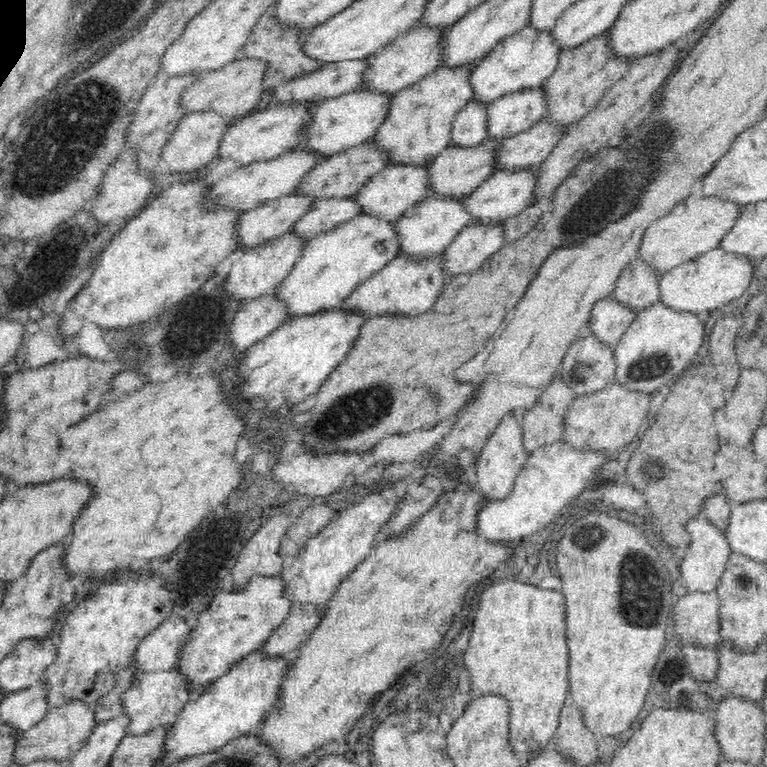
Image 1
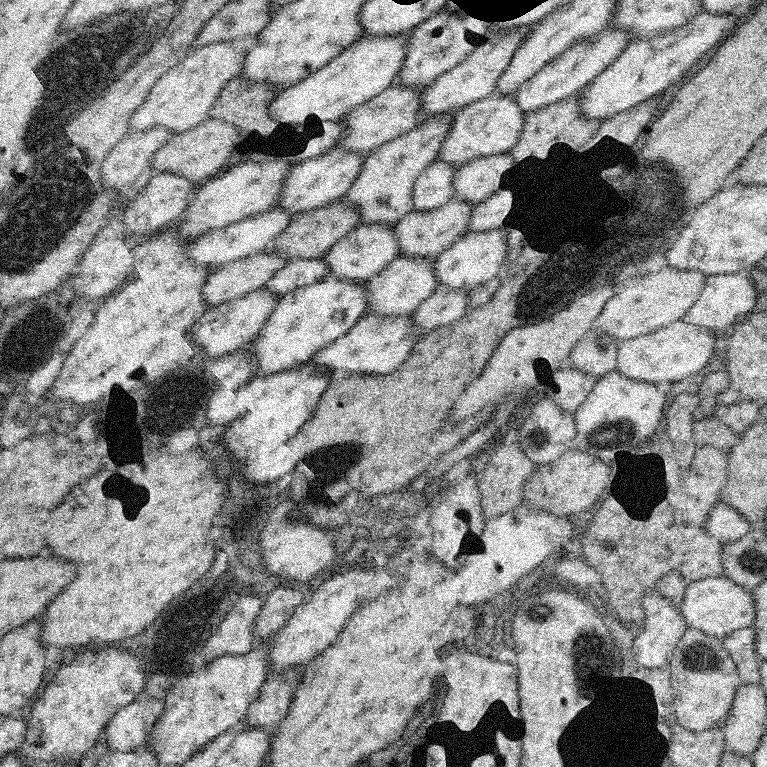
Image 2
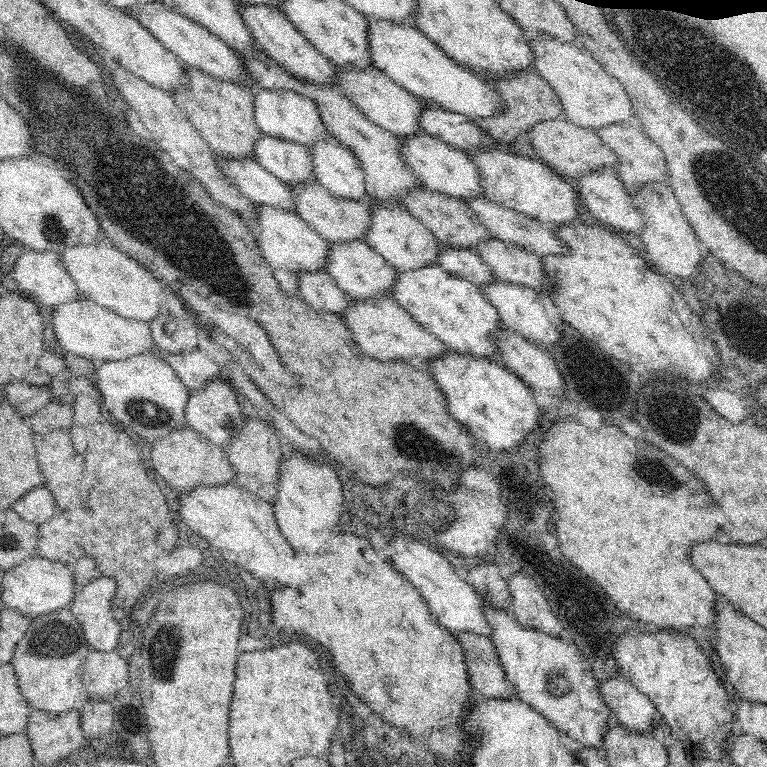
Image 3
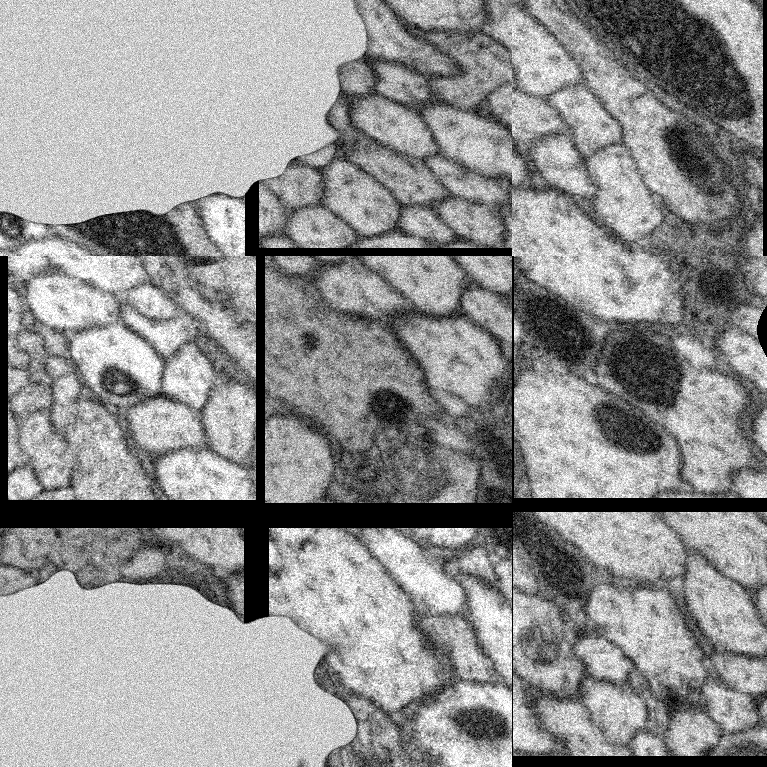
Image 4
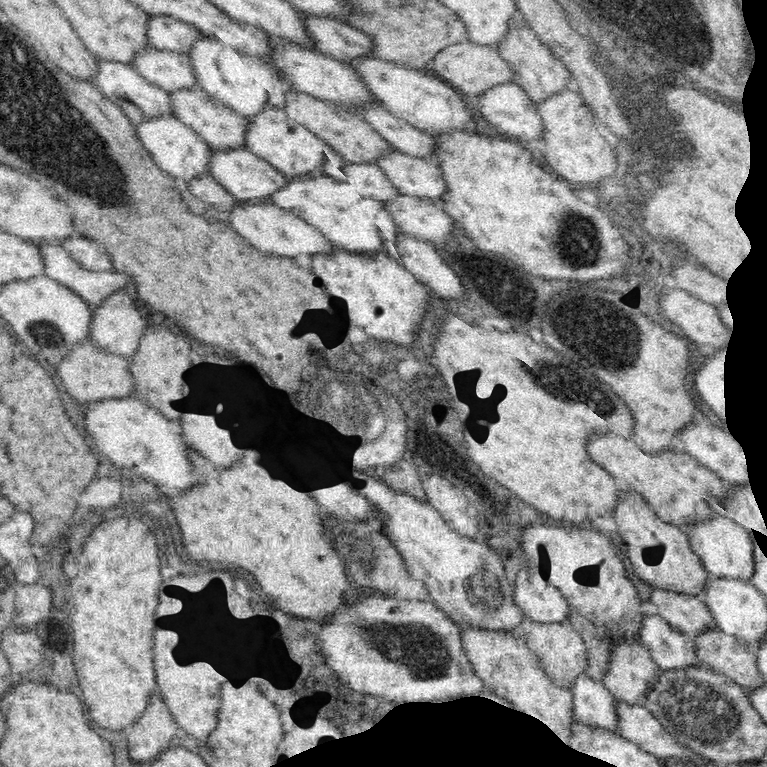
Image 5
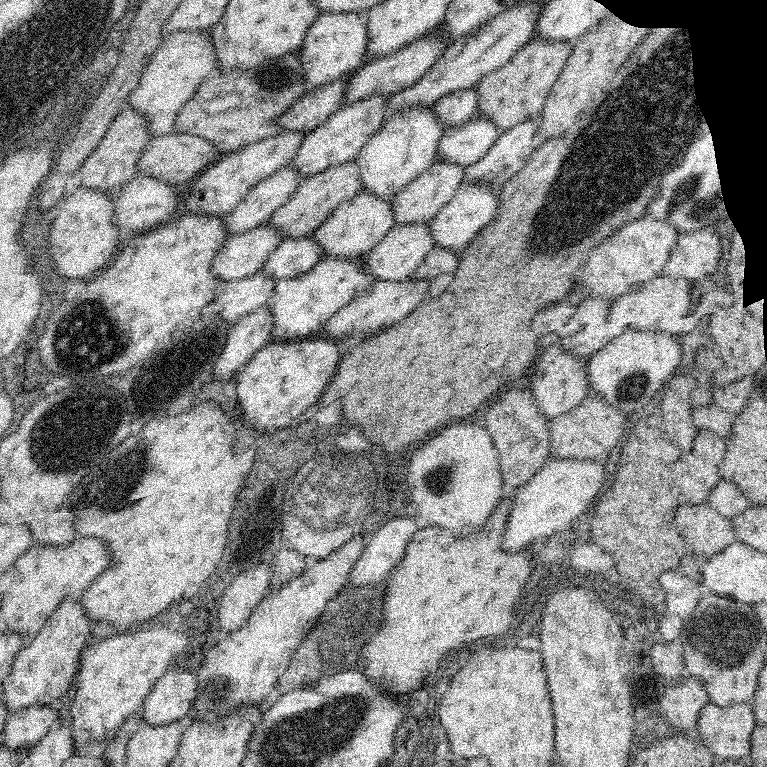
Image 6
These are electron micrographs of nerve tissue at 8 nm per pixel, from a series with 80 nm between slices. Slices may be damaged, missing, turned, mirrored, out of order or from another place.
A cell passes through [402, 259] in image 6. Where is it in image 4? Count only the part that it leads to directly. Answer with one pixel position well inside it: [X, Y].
[326, 240]

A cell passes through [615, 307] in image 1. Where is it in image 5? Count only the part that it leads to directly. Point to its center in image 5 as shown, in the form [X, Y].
[95, 287]

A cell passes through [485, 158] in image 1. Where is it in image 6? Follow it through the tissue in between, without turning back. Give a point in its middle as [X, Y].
[417, 204]

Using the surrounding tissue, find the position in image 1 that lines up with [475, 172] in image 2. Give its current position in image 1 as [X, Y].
[518, 101]

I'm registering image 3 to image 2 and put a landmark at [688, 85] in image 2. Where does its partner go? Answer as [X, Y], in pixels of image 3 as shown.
[96, 65]

